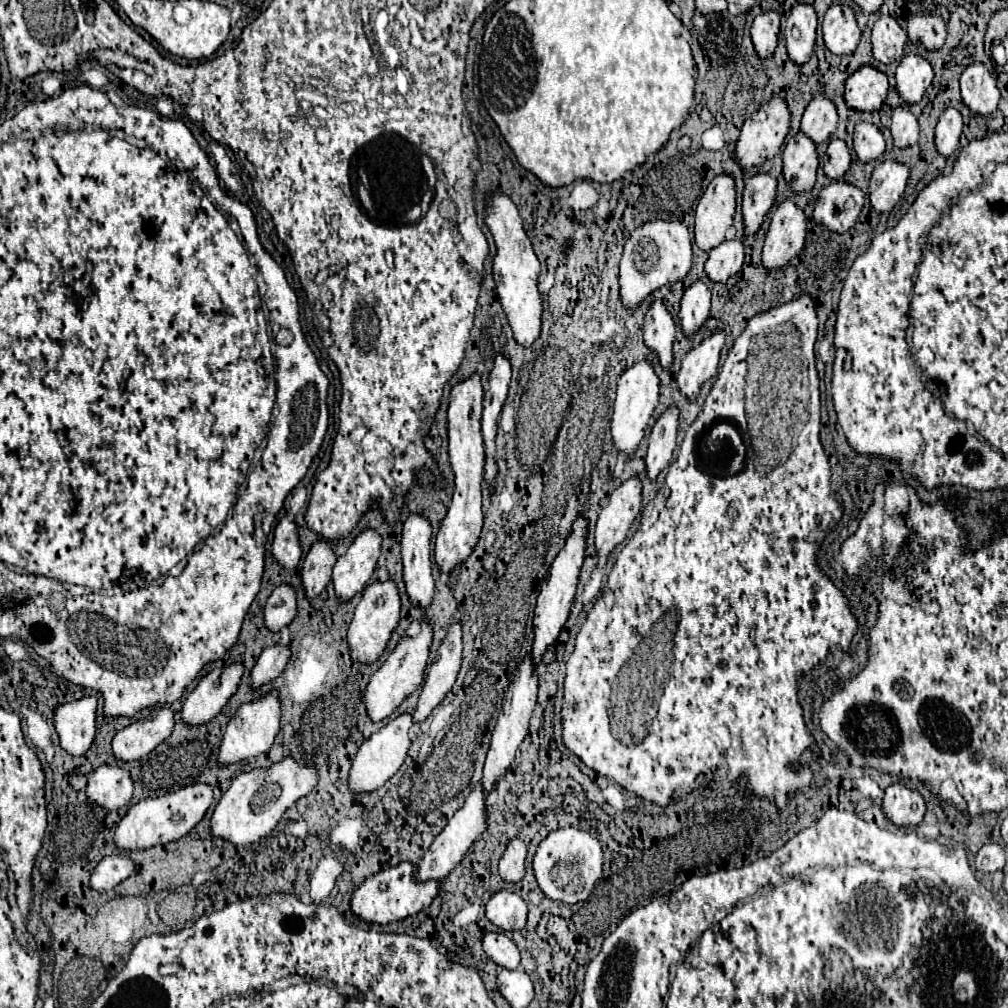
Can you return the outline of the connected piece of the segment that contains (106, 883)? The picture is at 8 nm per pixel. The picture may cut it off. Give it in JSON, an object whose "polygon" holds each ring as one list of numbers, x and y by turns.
{"polygon":[[111,854,111,856,105,856,93,876,91,876,91,888,99,890,99,892,105,892,105,890,111,890,115,888,119,882,123,882,131,872,135,870,135,862,131,860,129,854]]}

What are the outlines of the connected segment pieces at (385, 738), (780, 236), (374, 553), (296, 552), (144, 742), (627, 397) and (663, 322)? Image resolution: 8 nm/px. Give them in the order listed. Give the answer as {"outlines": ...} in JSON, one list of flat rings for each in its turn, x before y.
{"outlines":[[[403,712,397,718,393,718,391,722,387,722,379,732,375,732,371,738,367,738,361,748,357,750,357,756,353,760,351,766,351,774,349,774,349,790,351,792,369,792,369,790,377,790,379,786,383,786,403,764,413,740,409,736,409,730,415,726,413,722,413,714,411,712]],[[783,200,773,216,763,244,763,264,769,270,785,266,805,244,807,220,803,210,791,200]],[[365,528,357,534,347,552,339,556,333,568,333,584,341,600,353,598,371,580,381,554,381,542,383,538,375,528]],[[283,518,275,528,273,556,283,568,293,570,297,566,301,554,303,554,303,548,301,548,297,524,291,518]],[[167,706,151,710,149,716,139,718,127,728,119,730,113,738,113,754,117,760,131,762,149,754,157,744,161,744,175,728,175,712]],[[641,360,637,364,633,364,619,378,617,398,615,398,615,404,613,404,611,434,613,434,615,446,625,456,631,456,635,452,635,448,639,446,639,442,643,440,643,432,645,432,647,422,653,416,653,410,655,410,657,400,659,400,659,386,661,386,661,380,655,374,655,368,653,368,651,360]],[[653,300,645,314,645,324,643,324,643,336,645,344,659,352,659,362,661,366,669,366,673,356,671,356,671,344,675,338,675,322,671,314,667,312,663,300]]]}

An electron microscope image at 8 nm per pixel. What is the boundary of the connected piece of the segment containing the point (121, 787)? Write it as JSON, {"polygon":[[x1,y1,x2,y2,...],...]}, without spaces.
{"polygon":[[99,766,87,782,87,798,107,810,123,808,131,802,133,778,123,766]]}

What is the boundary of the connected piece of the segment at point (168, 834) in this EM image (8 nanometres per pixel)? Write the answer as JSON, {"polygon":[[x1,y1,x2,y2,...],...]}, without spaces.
{"polygon":[[191,784,159,798,141,800,119,822,115,830,115,844,119,850,143,850,157,844,179,840,203,820,211,802,213,802,213,792,211,792,211,786,207,784]]}

